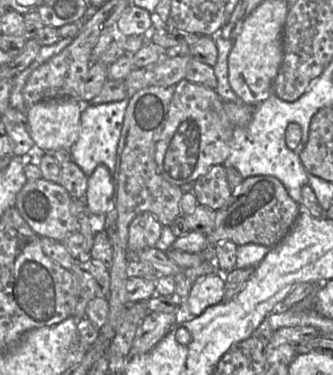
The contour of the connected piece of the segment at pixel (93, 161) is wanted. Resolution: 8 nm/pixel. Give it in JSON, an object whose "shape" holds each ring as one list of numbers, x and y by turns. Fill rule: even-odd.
{"shape":[[130,97,121,101,84,104,80,117,80,133,75,144,68,150,71,154,70,162,77,164,83,173,89,178,95,168,104,164,113,176,115,171,118,143,123,127,124,115]]}

